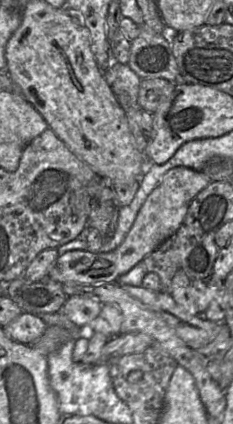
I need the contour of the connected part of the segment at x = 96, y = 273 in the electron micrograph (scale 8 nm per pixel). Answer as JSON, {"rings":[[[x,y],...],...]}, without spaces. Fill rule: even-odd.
{"rings":[[[180,166],[164,174],[137,213],[123,242],[111,252],[93,253],[87,250],[66,251],[59,255],[48,273],[48,279],[58,283],[112,283],[158,248],[181,226],[193,198],[212,181],[202,171]]]}

